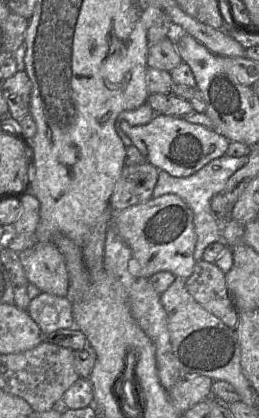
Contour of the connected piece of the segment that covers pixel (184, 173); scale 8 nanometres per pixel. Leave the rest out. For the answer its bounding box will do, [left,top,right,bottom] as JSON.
[120,115,230,177]

